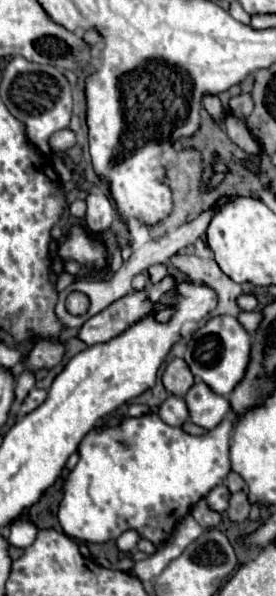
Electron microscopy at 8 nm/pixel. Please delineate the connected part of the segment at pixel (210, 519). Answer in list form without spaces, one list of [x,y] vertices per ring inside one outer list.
[[[202,499],[202,501],[198,501],[198,505],[194,505],[192,515],[194,515],[194,519],[196,519],[196,521],[198,521],[198,523],[200,523],[204,529],[216,527],[216,525],[220,523],[220,513],[216,513],[216,511],[208,509],[204,499]]]

